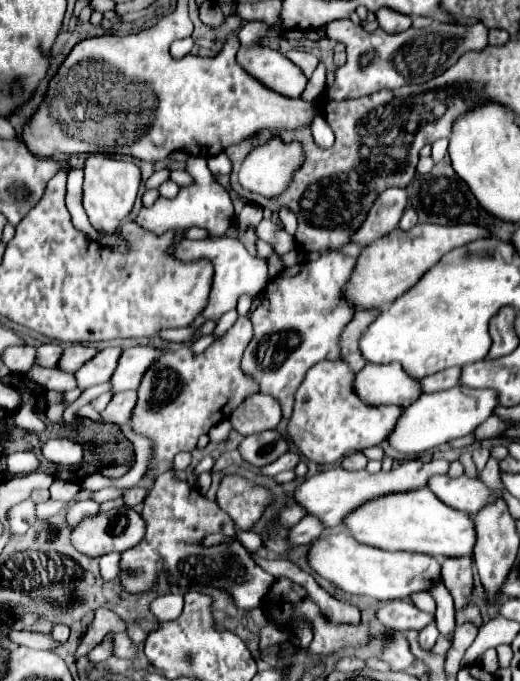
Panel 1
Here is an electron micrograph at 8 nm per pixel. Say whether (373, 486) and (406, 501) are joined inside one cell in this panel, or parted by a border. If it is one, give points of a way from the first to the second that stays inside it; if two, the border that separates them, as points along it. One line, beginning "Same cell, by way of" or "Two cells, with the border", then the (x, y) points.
Two cells, with the border (342, 522), (349, 512), (358, 508), (367, 500), (377, 498), (377, 496), (382, 496), (383, 494), (426, 487)

